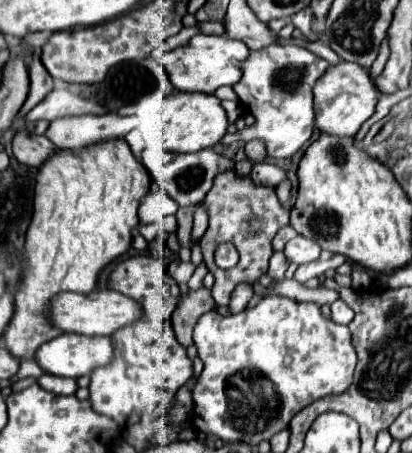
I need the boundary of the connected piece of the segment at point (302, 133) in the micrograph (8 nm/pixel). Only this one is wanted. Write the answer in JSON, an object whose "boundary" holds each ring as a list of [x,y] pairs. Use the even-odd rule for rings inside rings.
{"boundary":[[[274,44],[264,50],[254,50],[248,60],[242,62],[242,80],[234,86],[240,102],[248,112],[254,114],[256,122],[235,133],[226,133],[221,144],[235,141],[262,140],[268,156],[290,158],[294,156],[312,136],[314,110],[312,110],[312,86],[328,70],[328,62],[312,54],[304,46],[296,44]]]}

